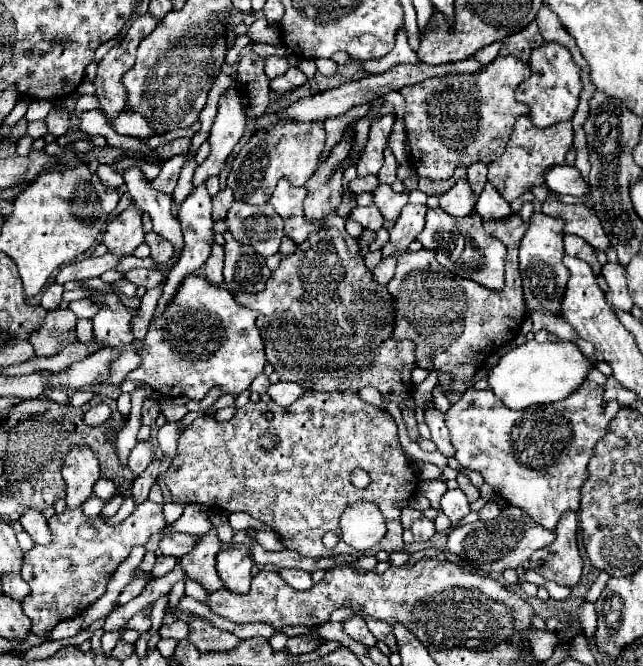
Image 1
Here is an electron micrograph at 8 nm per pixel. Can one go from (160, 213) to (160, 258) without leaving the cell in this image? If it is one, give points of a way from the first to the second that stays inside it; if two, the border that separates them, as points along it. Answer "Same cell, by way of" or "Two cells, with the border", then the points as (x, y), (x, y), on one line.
Two cells, with the border (142, 212), (147, 212), (151, 217), (154, 231), (162, 234), (163, 238), (172, 242), (175, 252)

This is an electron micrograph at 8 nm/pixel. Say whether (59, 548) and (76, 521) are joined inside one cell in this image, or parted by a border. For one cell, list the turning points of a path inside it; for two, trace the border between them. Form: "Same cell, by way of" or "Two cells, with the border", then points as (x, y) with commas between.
Same cell, by way of (65, 535)

